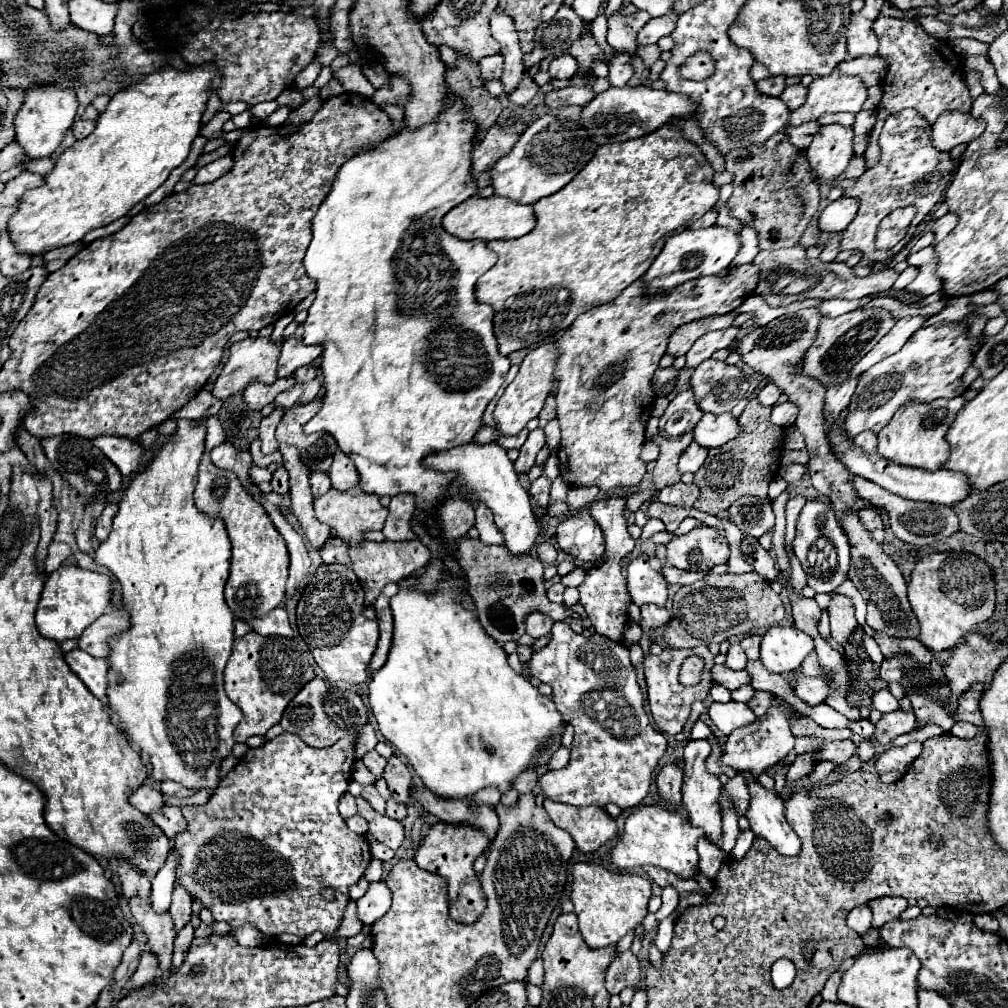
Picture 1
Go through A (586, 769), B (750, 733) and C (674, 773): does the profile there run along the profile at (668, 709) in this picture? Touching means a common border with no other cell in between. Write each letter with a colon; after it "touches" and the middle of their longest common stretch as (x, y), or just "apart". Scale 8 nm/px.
A: touches (651, 719)
B: apart
C: apart

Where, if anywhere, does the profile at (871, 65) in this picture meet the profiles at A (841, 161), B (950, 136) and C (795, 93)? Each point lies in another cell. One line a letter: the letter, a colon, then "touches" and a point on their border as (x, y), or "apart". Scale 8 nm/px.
A: apart
B: apart
C: apart

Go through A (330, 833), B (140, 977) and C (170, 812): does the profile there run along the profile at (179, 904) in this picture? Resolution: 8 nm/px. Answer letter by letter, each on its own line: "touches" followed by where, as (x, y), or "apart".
A: touches (184, 887)
B: apart
C: apart

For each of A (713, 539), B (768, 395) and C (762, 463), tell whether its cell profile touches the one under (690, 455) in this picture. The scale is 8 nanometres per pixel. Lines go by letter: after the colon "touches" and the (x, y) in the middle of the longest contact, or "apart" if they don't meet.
A: apart
B: apart
C: touches (704, 461)

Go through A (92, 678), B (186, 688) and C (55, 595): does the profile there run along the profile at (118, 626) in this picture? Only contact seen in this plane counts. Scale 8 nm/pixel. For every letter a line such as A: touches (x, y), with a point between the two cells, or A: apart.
A: touches (91, 654)
B: touches (124, 631)
C: touches (93, 622)

